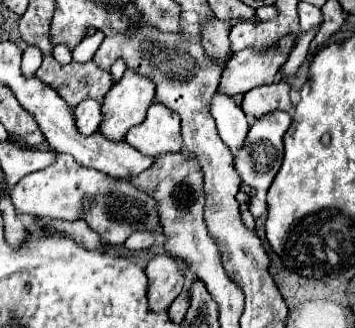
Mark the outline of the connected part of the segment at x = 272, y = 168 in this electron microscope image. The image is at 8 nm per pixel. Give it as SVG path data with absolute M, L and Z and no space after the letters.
M271 112L259 120L255 120L249 128L249 134L245 138L245 144L241 148L241 152L237 152L235 156L235 168L243 180L243 184L251 186L251 188L261 188L267 190L271 186L271 180L275 178L281 160L283 160L283 134L289 130L291 126L291 116L289 112Z

